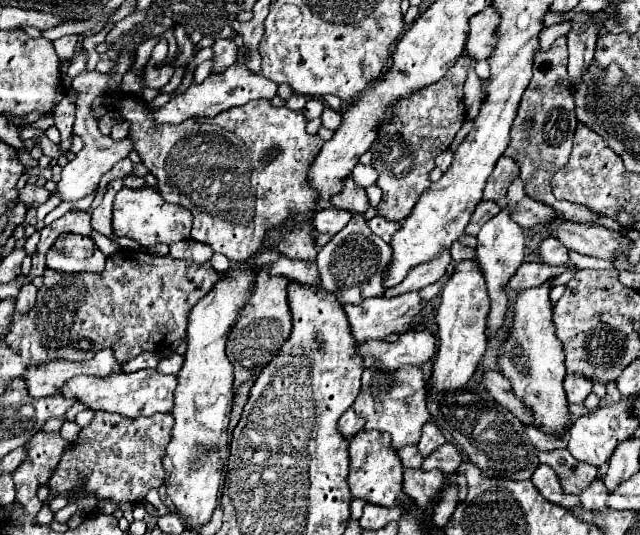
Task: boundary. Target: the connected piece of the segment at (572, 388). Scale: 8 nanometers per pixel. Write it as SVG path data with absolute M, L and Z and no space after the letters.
M567 372L563 388L565 388L565 394L567 394L569 402L581 404L589 396L589 392L593 388L593 380L589 380L589 378L581 376L581 374L575 374L575 372Z

